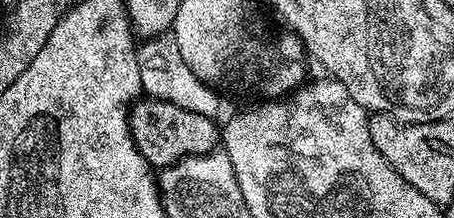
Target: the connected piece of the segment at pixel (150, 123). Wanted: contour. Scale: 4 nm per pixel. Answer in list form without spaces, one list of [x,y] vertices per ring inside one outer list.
[[[150,97],[136,99],[127,117],[131,136],[141,157],[145,157],[145,161],[155,169],[168,167],[190,155],[207,155],[216,150],[221,143],[221,127],[215,122],[210,115],[193,113],[189,109],[181,109],[181,105]]]

